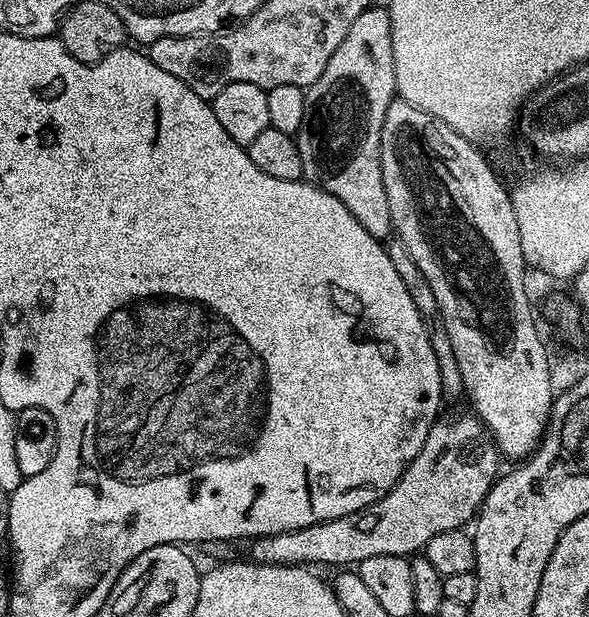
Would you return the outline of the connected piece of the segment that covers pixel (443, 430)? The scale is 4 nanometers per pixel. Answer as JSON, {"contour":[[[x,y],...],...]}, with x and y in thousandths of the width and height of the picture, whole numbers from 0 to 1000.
{"contour":[[[793,671],[774,673],[769,679],[742,677],[723,708],[723,721],[716,721],[716,734],[710,734],[710,741],[693,749],[693,759],[686,762],[679,778],[647,809],[635,812],[626,822],[616,822],[601,831],[552,848],[535,848],[520,857],[470,867],[443,867],[441,872],[426,875],[426,911],[462,912],[467,919],[559,912],[564,922],[584,922],[593,916],[610,916],[615,909],[621,909],[621,903],[643,900],[699,903],[718,895],[730,870],[744,870],[744,864],[764,864],[793,856],[806,843],[822,807],[829,802],[829,794],[842,781],[846,765],[851,762],[849,750],[852,752],[852,739],[835,716],[835,707],[829,703],[829,694],[808,677],[806,671]]]}

